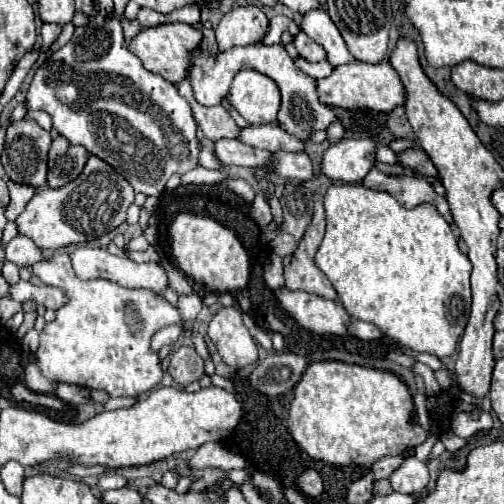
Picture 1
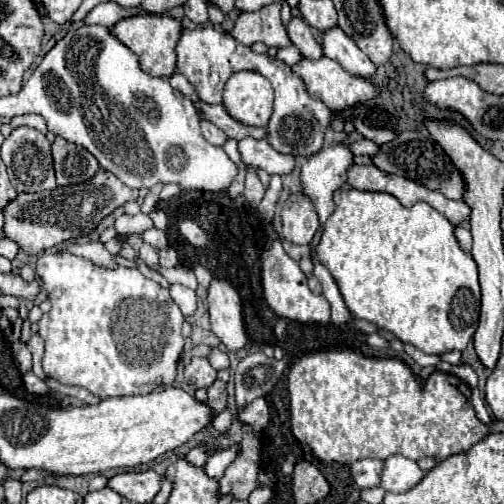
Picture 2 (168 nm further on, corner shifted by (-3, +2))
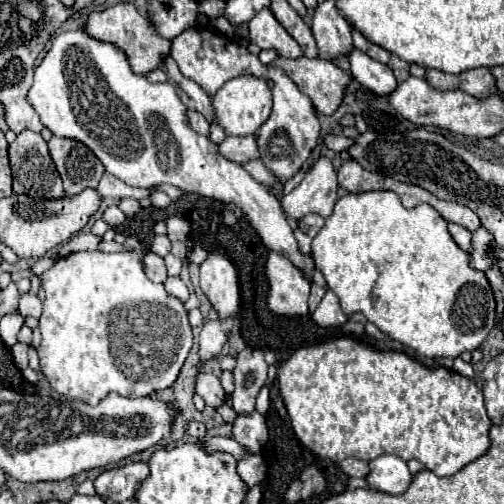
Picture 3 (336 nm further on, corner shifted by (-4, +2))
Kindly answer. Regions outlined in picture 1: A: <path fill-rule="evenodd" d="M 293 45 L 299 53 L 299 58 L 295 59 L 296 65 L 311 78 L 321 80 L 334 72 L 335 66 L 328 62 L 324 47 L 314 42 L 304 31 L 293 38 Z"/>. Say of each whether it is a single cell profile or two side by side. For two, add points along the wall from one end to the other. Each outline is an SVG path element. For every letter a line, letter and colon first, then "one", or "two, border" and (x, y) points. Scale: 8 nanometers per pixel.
A: two, border (299, 57), (304, 57), (311, 62), (327, 59)

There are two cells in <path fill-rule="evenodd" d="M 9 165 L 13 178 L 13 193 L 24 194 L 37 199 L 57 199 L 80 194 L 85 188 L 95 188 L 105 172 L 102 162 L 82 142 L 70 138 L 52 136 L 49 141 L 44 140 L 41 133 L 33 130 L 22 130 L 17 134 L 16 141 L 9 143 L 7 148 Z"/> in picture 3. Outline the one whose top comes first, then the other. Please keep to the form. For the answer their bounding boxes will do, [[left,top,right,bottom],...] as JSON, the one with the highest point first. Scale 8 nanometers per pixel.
[[7,130,65,199],[47,136,105,196]]

